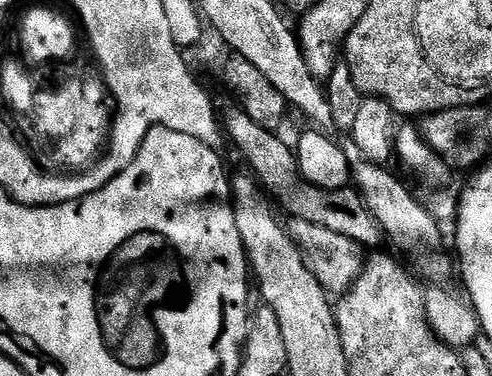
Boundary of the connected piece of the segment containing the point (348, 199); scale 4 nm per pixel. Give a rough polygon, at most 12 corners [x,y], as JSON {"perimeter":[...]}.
{"perimeter":[[240,107],[224,113],[263,190],[293,220],[369,247],[384,234],[357,188],[313,185],[298,154]]}

